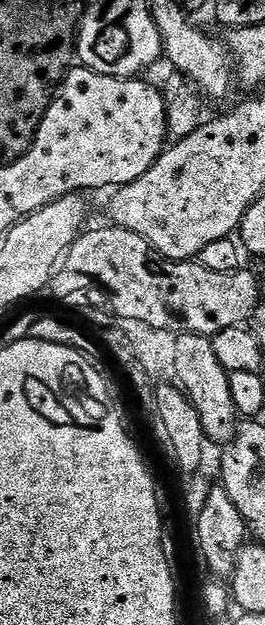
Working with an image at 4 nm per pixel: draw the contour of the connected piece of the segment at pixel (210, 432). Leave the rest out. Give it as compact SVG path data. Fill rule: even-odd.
M179 333L176 342L175 377L188 400L198 411L203 431L210 442L228 443L237 433L239 414L231 399L229 374L215 356L210 338L198 333Z

